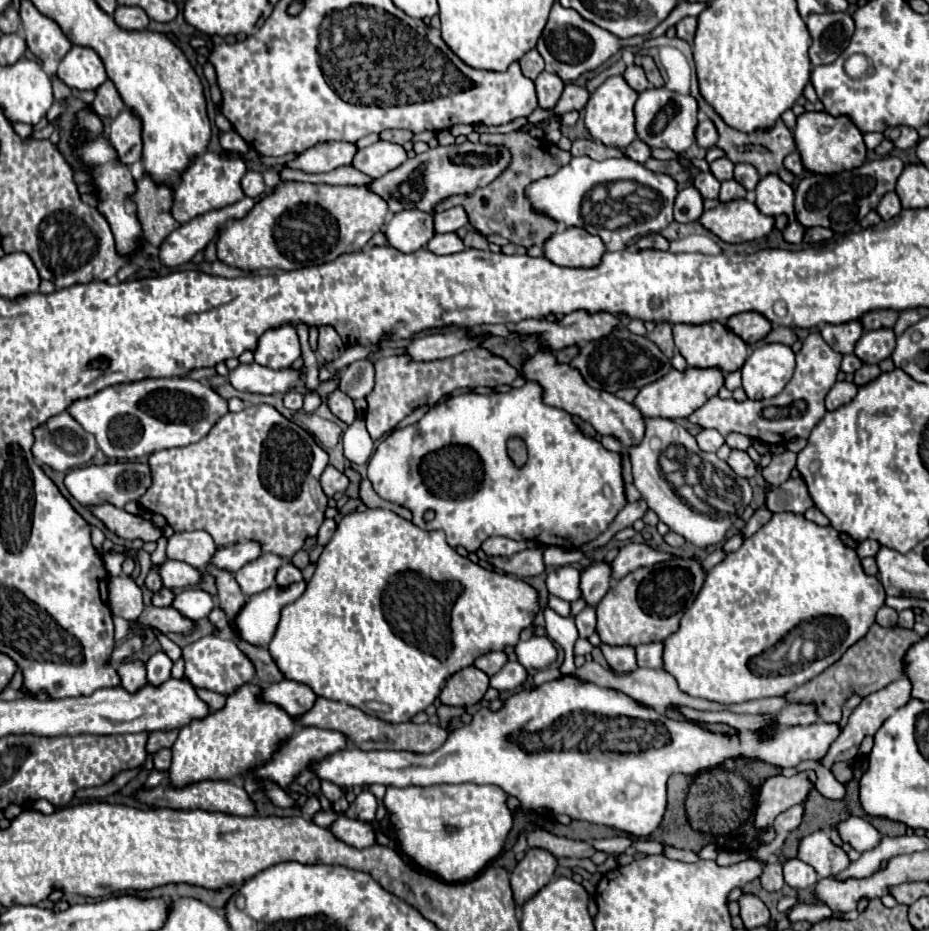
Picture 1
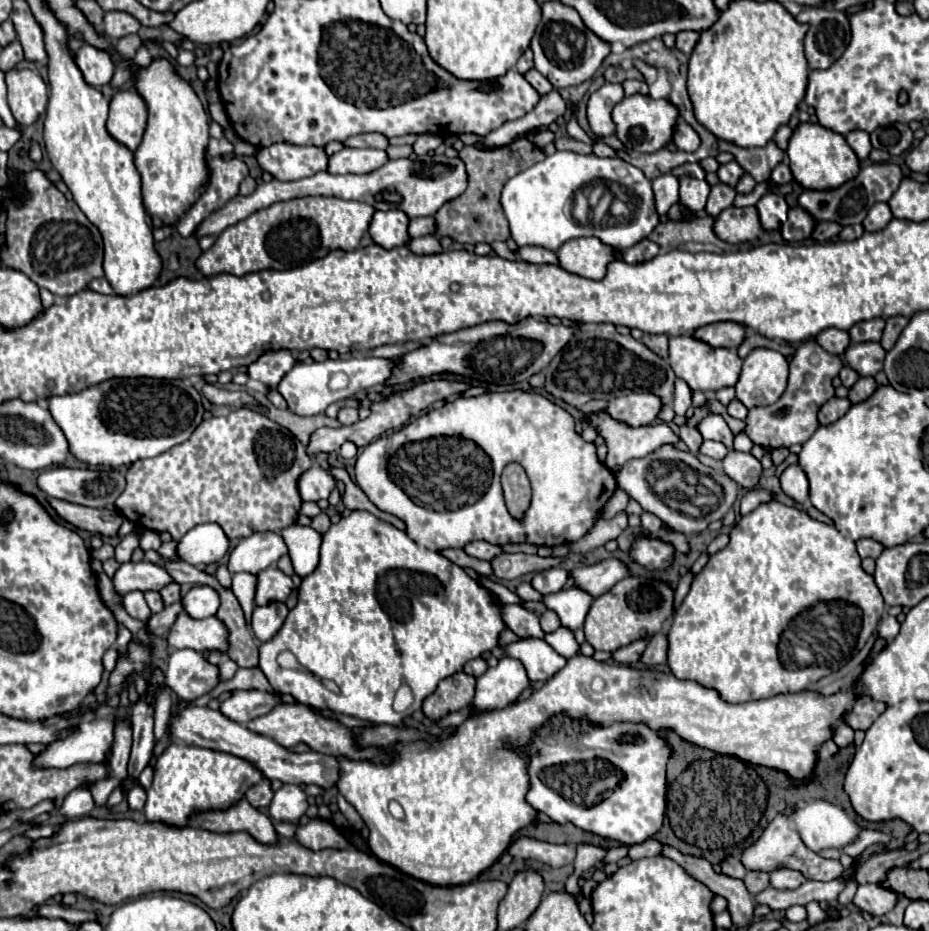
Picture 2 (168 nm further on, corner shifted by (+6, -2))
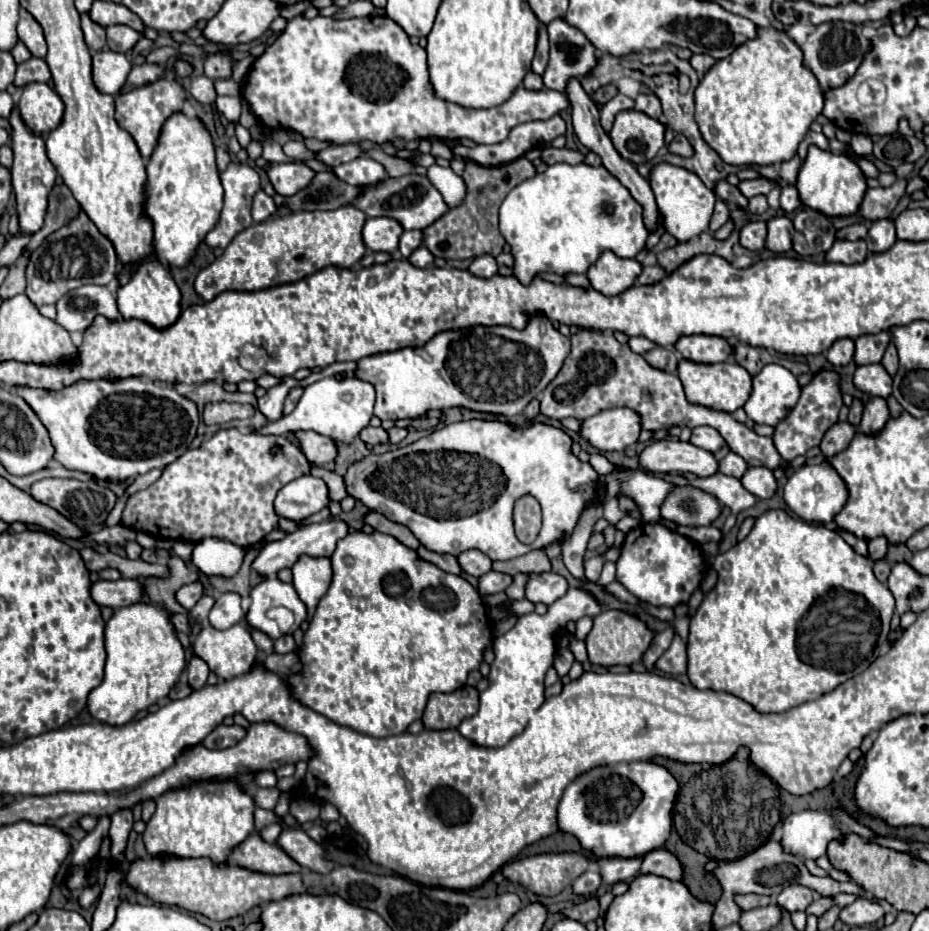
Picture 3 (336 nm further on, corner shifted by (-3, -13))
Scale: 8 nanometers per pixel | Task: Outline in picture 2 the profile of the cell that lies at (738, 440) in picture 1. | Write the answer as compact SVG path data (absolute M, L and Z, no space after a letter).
M706 415L696 429L700 431L702 439L712 439L712 441L720 441L724 443L728 449L732 449L732 431L726 425L726 421L720 415Z

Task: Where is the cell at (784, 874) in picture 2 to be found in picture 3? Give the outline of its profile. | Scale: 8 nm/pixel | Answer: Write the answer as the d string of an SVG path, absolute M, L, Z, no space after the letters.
M793 884L789 888L785 888L779 896L777 902L781 908L785 908L787 912L795 912L795 910L805 910L813 900L813 890Z

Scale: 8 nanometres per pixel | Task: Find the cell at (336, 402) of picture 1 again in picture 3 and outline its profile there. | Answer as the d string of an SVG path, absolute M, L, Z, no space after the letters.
M367 426L367 428L363 428L363 430L361 430L359 438L361 438L365 444L375 446L375 444L383 444L383 442L387 440L387 432L385 432L383 428L373 428L373 426Z

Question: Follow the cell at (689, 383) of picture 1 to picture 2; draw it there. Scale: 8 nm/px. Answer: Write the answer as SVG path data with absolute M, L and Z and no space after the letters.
M630 393L608 401L604 409L612 419L622 421L628 427L640 427L654 423L660 407L660 399L652 397L652 393Z

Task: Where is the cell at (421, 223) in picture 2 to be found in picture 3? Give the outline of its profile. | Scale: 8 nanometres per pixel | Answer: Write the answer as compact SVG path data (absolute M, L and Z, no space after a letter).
M409 230L409 232L403 232L401 234L401 240L399 240L399 252L403 258L409 258L409 254L423 246L421 244L421 230Z

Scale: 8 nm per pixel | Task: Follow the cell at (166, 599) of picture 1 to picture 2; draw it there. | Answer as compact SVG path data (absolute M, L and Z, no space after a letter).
M172 581L172 583L168 583L166 587L160 589L160 595L162 595L162 599L164 599L164 605L176 603L176 601L180 601L180 585Z

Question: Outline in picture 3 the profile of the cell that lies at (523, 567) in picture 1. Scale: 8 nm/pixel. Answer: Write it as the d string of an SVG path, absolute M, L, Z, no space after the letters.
M423 546L417 548L417 554L419 554L419 558L423 558L423 560L435 564L435 566L439 566L443 572L449 572L449 574L455 574L455 576L463 574L461 566L457 564L457 558L451 556L451 554L437 554L437 552L431 552L431 550L423 548Z

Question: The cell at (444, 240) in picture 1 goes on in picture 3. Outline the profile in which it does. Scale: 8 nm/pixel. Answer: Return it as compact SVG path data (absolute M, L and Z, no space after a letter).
M421 246L421 248L417 248L407 260L409 260L413 266L417 266L417 268L427 268L427 266L433 264L435 256L433 256L425 246Z

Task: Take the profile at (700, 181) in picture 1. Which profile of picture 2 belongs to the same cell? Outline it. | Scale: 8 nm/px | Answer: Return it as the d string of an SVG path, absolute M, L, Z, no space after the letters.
M678 177L680 189L678 189L678 203L680 207L696 213L702 211L710 193L710 185L706 181L700 181L696 177Z

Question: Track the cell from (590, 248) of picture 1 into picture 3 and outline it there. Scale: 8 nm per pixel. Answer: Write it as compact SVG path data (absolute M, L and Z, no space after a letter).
M603 252L597 258L597 264L589 266L587 278L591 282L591 288L597 292L605 296L617 296L635 284L639 272L641 264L637 260L625 260L613 252Z

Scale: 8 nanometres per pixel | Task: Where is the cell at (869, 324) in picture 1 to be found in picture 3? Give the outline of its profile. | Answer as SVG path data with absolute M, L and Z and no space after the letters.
M889 332L879 334L865 334L855 340L855 362L861 364L875 364L885 354L885 348L889 344L891 336Z

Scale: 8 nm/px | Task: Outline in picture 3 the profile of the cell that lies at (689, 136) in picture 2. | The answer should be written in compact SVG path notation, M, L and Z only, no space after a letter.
M675 134L675 138L673 138L671 144L669 144L669 150L671 150L673 154L677 154L677 156L683 156L683 158L693 156L693 146L691 146L689 140L685 140L685 136L681 136L681 134Z

